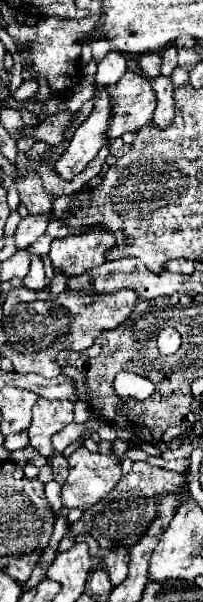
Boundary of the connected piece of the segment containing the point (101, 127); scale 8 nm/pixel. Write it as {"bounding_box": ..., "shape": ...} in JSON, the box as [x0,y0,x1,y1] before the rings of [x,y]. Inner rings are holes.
{"bounding_box":[56,86,110,180],"shape":[[[108,86],[96,88],[94,98],[94,110],[82,124],[76,128],[68,148],[56,162],[56,172],[64,180],[72,180],[78,172],[84,170],[84,166],[100,152],[100,148],[108,142],[106,128],[110,128],[110,94]]]}

